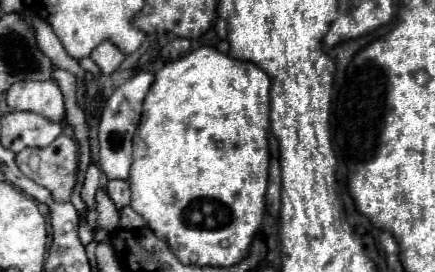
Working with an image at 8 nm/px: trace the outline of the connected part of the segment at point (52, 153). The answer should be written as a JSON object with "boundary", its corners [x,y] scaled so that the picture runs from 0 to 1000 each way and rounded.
{"boundary":[[[138,496],[101,548],[55,548],[37,570],[46,629],[106,688],[129,739],[161,739],[179,629],[179,533],[170,511]]]}

